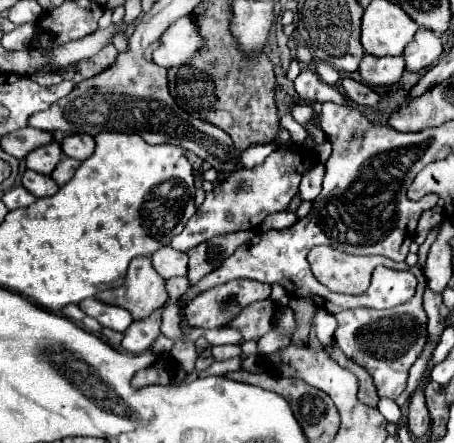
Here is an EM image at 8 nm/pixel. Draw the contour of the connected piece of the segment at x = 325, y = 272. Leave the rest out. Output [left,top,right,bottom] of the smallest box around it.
[308,246,399,296]

